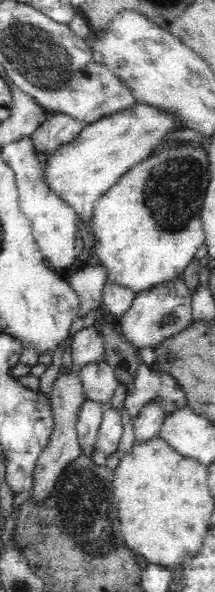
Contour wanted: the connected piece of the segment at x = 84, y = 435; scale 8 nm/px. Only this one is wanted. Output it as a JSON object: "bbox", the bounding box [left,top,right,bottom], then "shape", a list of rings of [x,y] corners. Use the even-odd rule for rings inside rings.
{"bbox":[77,399,104,458],"shape":[[[85,399],[77,419],[77,436],[81,455],[90,458],[95,450],[99,425],[103,418],[104,405],[100,402]]]}

